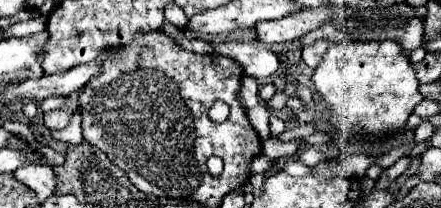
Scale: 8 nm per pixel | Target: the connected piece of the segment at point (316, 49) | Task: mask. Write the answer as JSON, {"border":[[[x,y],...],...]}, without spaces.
{"border":[[[318,41],[318,43],[312,45],[310,49],[302,49],[302,61],[304,61],[308,67],[316,69],[316,65],[320,63],[322,55],[326,53],[326,49],[328,49],[328,43],[326,43],[326,41]]]}

